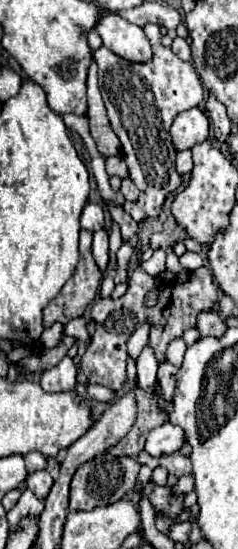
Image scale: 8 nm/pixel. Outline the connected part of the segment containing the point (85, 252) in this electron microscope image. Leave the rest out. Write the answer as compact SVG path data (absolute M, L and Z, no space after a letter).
M80 232L80 262L72 278L64 284L62 292L44 308L44 328L54 322L64 324L64 320L80 318L86 306L96 298L102 282L102 272L98 270L92 256L92 232Z

